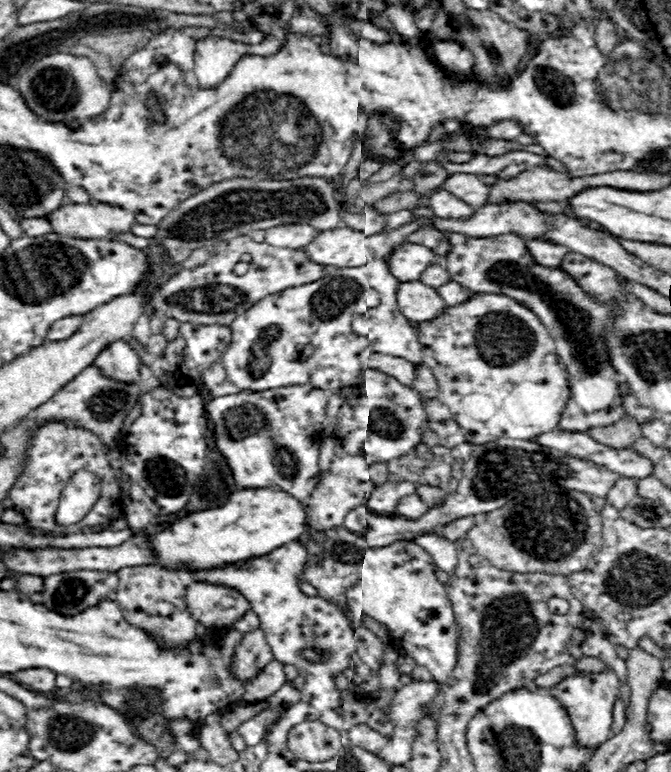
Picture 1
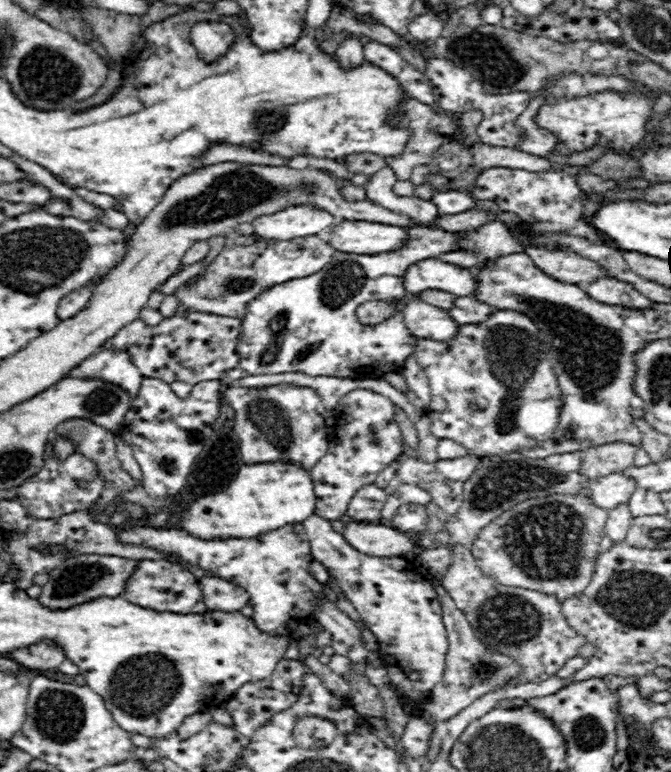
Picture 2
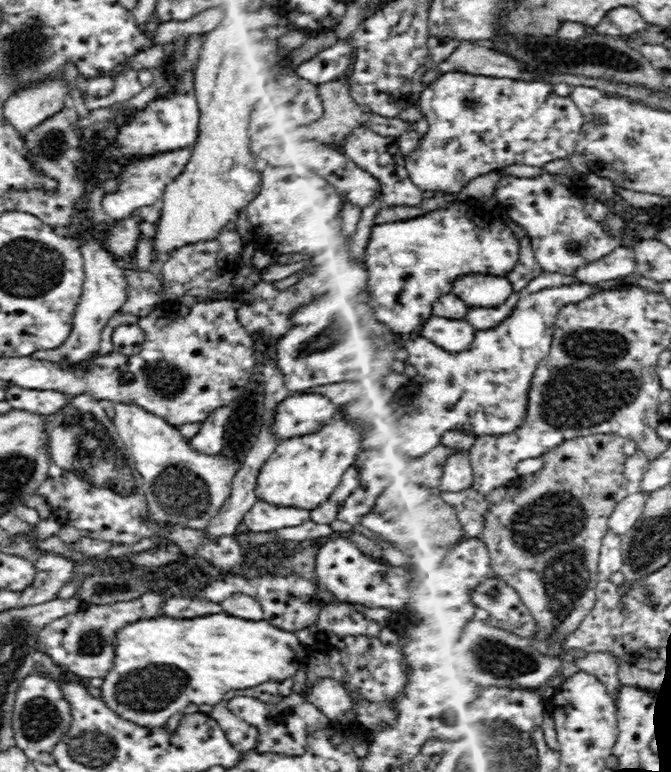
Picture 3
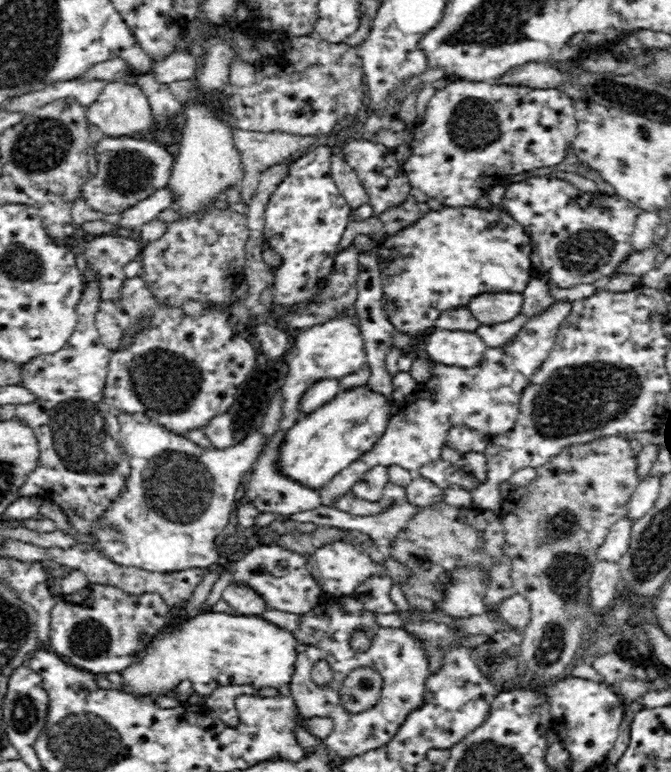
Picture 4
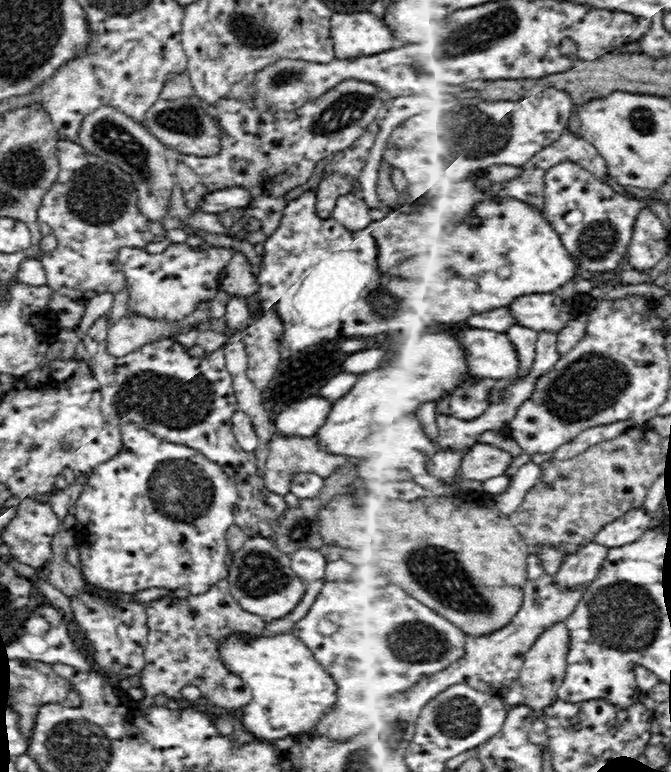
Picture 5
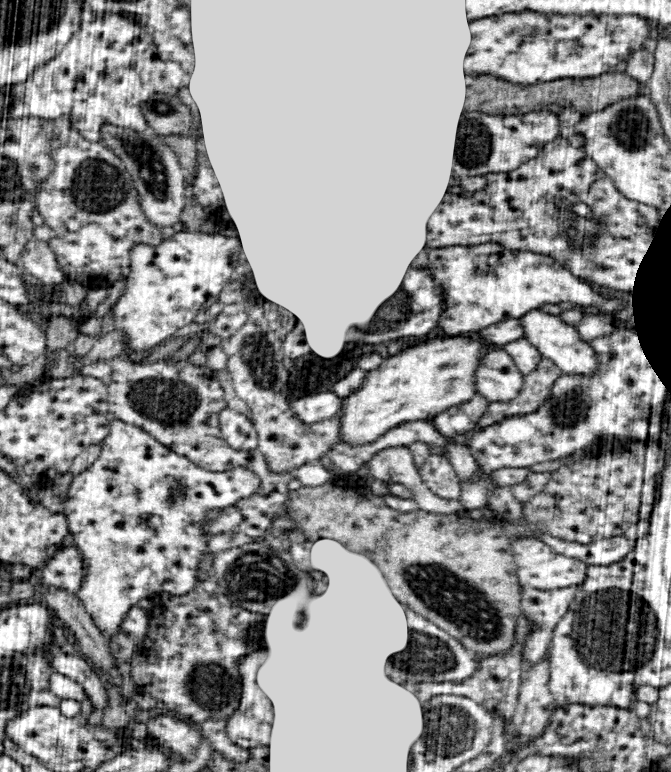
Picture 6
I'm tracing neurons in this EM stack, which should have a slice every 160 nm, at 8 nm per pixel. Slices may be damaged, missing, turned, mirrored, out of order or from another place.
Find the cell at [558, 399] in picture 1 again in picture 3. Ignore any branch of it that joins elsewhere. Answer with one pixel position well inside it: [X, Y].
[483, 392]

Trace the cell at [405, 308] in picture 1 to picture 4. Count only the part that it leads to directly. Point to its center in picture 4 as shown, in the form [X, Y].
[456, 349]

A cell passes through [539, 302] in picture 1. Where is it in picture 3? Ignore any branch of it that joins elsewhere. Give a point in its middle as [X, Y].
[602, 377]

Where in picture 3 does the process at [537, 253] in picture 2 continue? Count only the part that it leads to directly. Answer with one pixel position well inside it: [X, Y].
[621, 265]

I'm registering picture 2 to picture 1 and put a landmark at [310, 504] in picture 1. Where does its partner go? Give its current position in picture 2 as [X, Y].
[310, 490]

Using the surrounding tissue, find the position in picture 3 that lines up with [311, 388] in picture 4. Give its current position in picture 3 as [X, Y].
[313, 394]

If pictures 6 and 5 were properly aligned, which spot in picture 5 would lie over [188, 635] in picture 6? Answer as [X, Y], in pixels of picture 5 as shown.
[195, 636]

